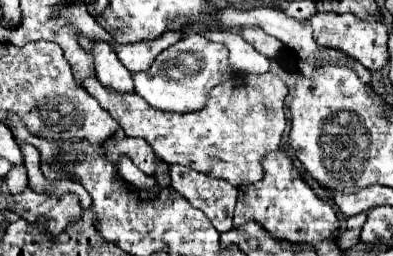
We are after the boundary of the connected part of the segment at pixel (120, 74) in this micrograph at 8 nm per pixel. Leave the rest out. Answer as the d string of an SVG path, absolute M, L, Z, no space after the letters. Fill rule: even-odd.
M90 39L80 41L82 47L94 55L96 63L96 77L104 87L110 87L118 93L132 93L134 83L132 83L132 73L118 61L116 53L108 43L96 43Z

